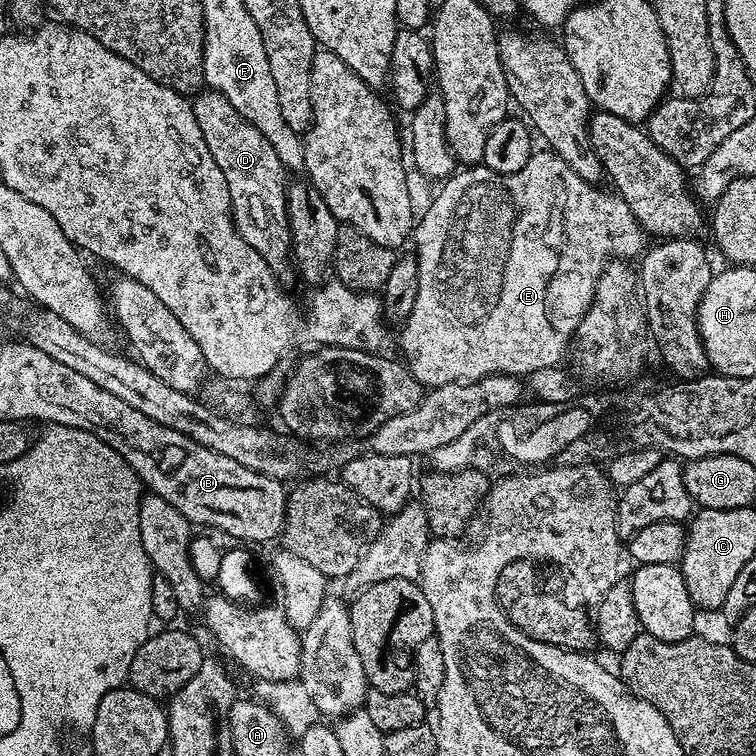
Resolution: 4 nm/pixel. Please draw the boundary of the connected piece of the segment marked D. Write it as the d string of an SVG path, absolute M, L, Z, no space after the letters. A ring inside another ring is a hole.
M204 90L191 101L202 138L218 162L218 170L226 177L232 203L232 224L236 233L266 262L273 272L283 273L292 256L291 228L288 221L288 188L284 184L286 169L274 147L254 126L244 120L221 93Z

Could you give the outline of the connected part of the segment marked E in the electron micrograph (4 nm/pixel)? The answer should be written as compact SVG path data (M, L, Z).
M551 150L533 151L532 156L514 174L498 174L483 166L468 166L463 170L452 172L439 186L440 193L432 200L432 205L424 212L424 217L414 224L414 255L418 264L418 294L414 308L410 311L408 320L400 328L400 348L404 351L403 363L415 380L438 384L469 384L472 380L480 380L483 376L515 376L527 377L528 373L543 368L555 368L561 363L564 351L569 351L578 326L592 305L594 290L598 286L598 278L604 272L610 258L639 257L645 251L646 233L640 223L630 214L630 206L611 191L603 192L600 186L583 181L562 158Z

